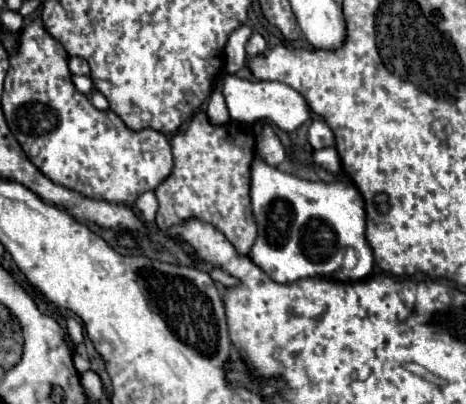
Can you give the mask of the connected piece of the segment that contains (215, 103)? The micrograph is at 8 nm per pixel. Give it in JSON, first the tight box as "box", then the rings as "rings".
{"box":[207,88,229,124],"rings":[[[215,88],[209,104],[207,104],[207,118],[211,120],[211,124],[227,124],[229,122],[229,112],[221,94],[221,88]]]}

